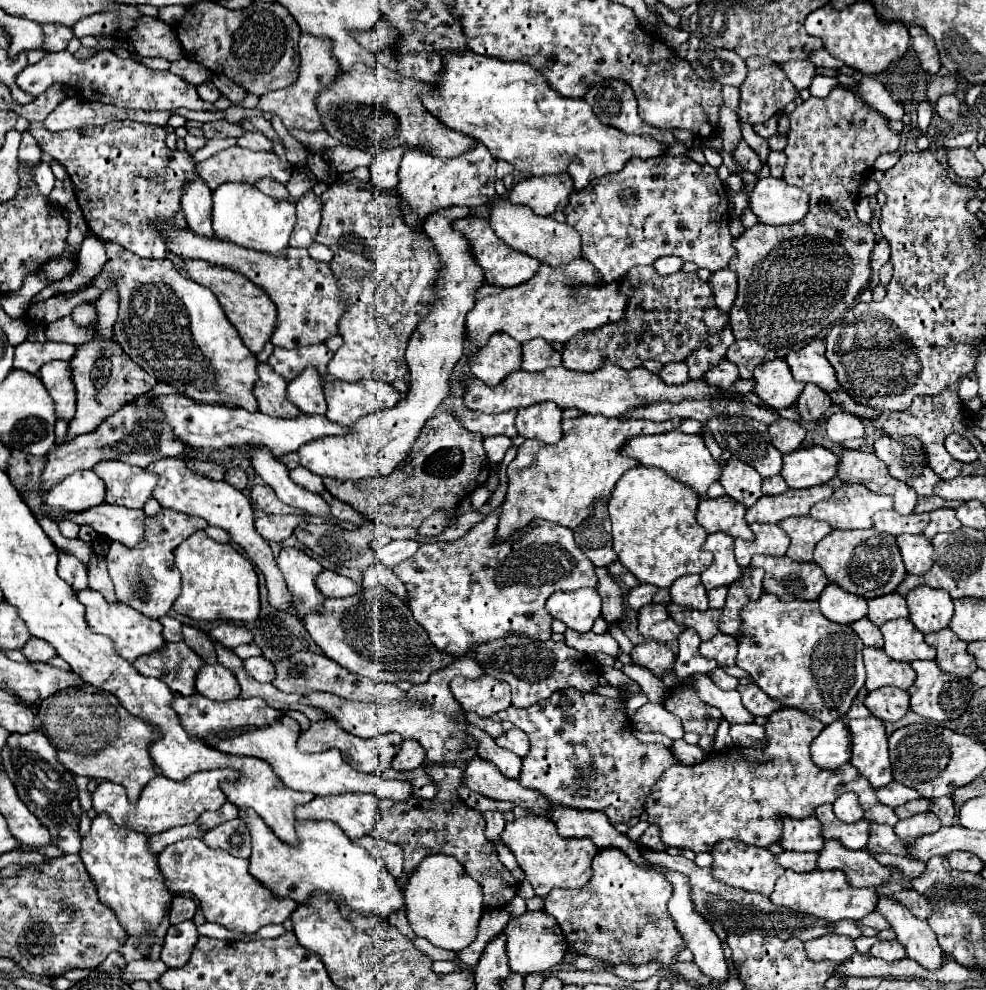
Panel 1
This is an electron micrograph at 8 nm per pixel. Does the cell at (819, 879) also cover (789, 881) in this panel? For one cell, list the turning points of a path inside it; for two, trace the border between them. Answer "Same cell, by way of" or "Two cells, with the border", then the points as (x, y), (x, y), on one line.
Same cell, by way of (804, 887)

